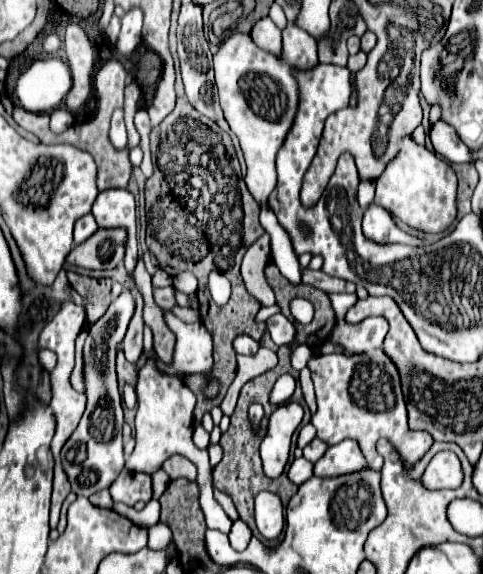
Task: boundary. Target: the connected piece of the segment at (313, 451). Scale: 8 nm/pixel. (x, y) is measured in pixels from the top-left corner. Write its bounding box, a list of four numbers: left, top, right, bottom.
[302,438,328,464]

